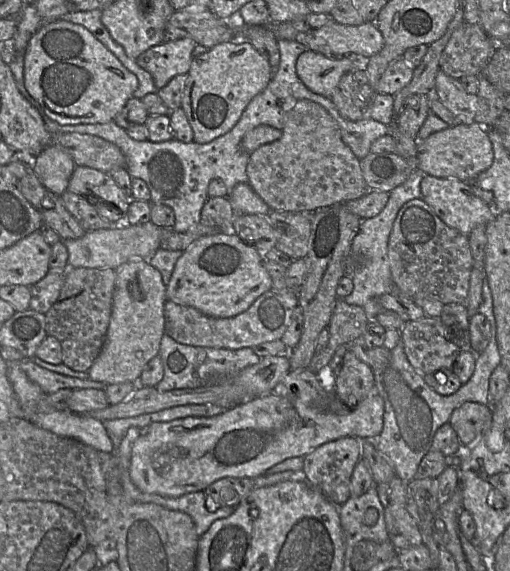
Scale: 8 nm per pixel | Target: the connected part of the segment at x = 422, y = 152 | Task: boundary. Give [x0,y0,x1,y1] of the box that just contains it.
[417,123,493,182]

